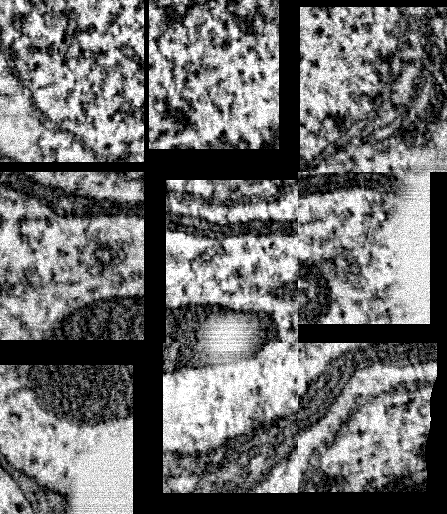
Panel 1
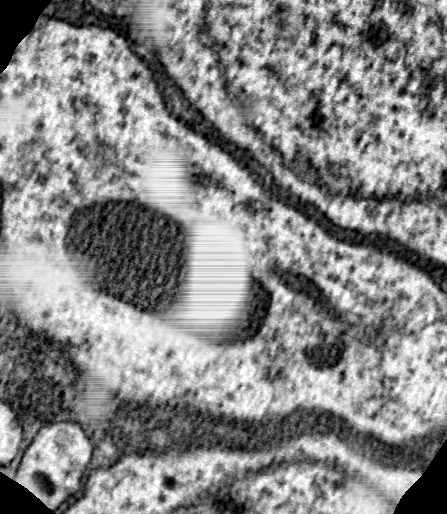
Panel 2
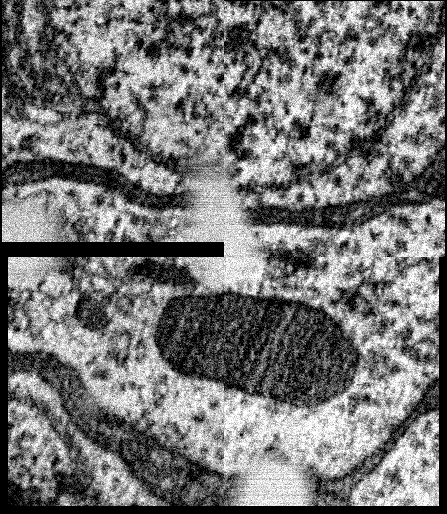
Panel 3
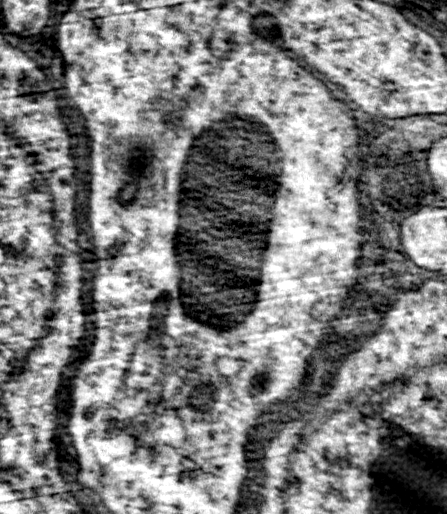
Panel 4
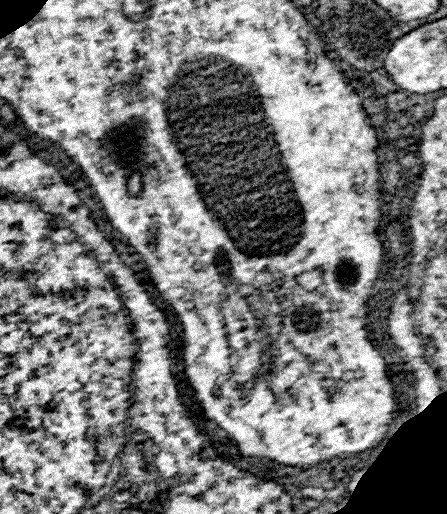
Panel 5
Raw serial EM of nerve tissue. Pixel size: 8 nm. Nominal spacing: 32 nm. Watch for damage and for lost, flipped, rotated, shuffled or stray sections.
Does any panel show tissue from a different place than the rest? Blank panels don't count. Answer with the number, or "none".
none

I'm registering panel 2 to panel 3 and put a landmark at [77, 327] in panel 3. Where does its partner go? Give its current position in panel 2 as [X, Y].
[326, 376]

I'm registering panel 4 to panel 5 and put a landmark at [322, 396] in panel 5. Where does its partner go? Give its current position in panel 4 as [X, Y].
[175, 472]

